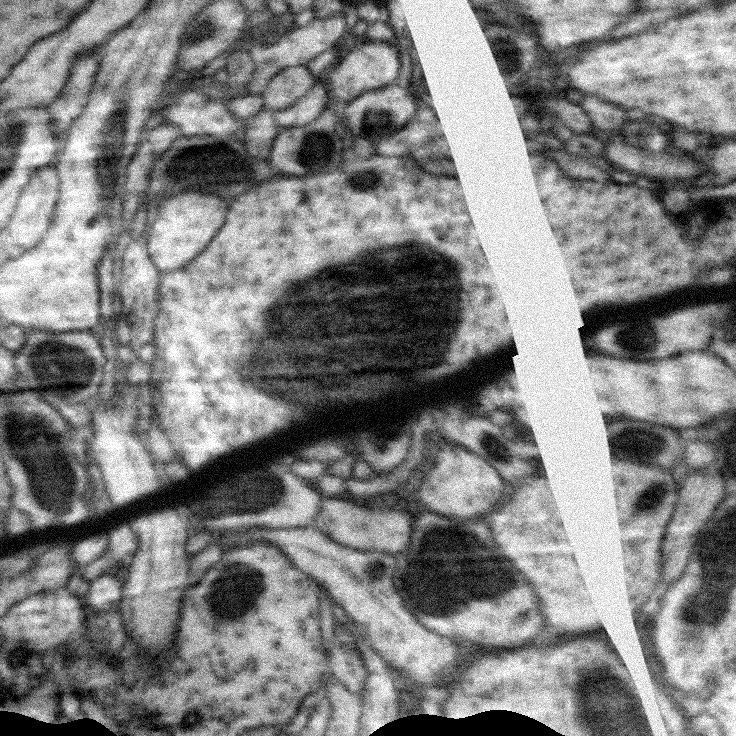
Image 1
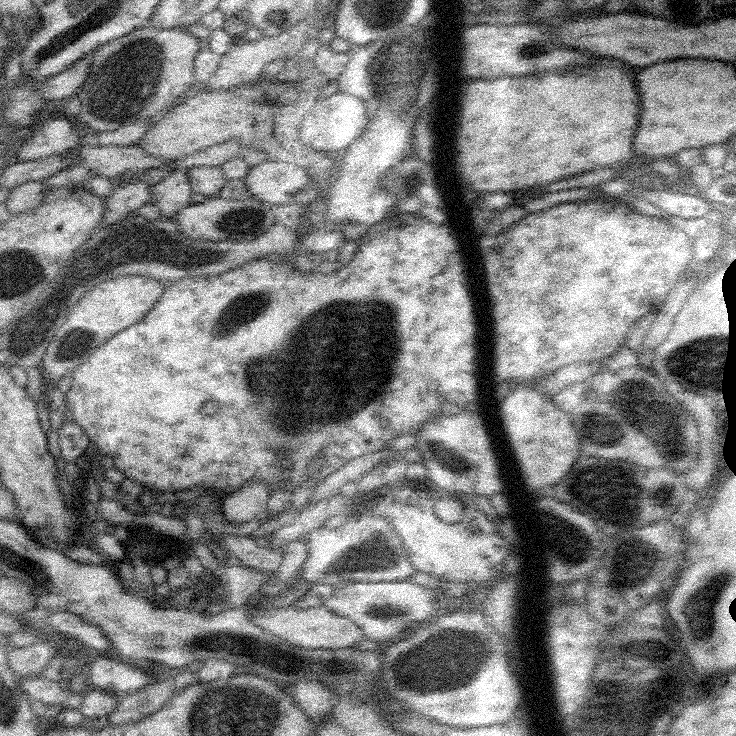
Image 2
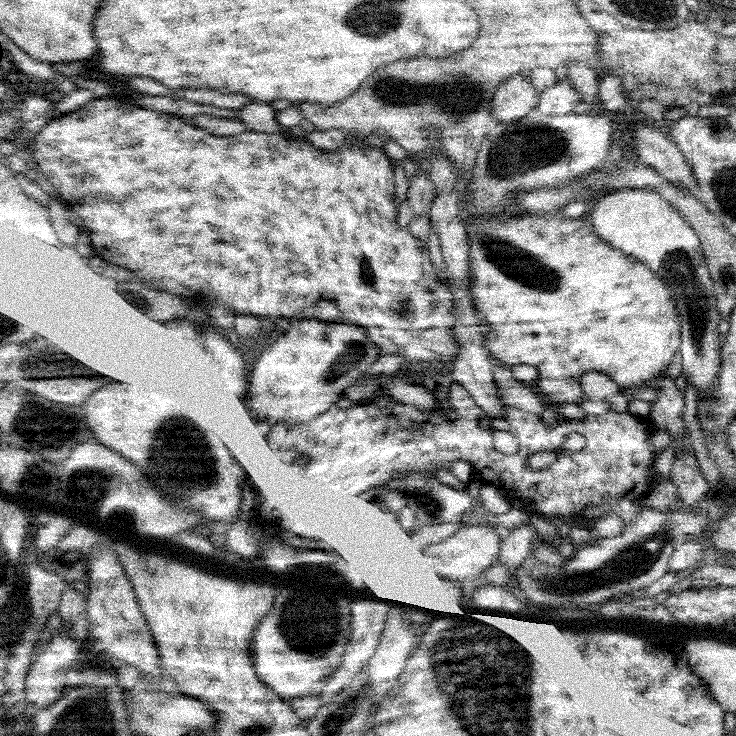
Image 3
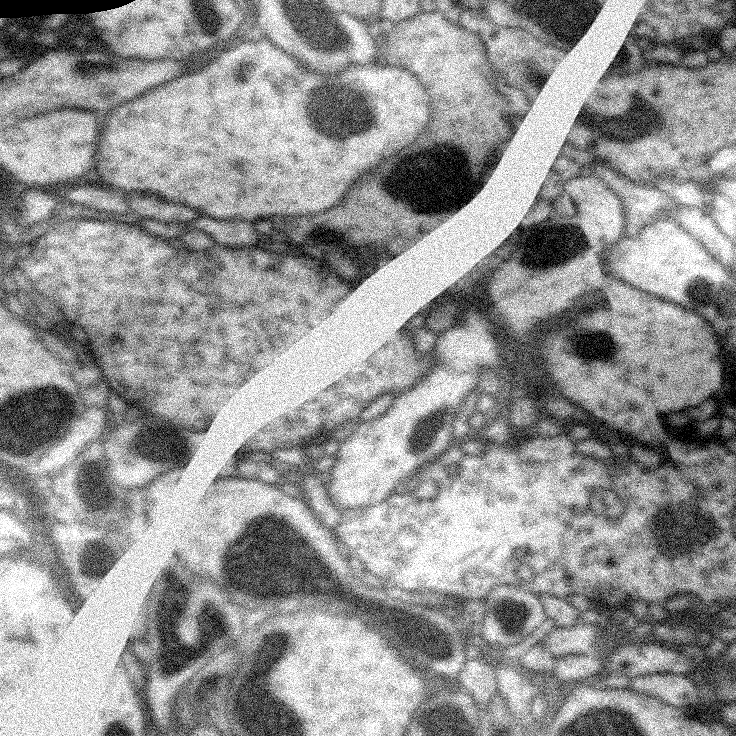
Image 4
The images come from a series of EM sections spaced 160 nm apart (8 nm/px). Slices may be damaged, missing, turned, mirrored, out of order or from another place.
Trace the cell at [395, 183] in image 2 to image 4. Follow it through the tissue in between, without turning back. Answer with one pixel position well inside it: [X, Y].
[414, 207]

